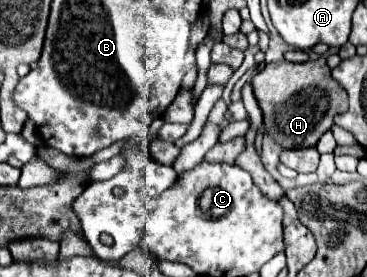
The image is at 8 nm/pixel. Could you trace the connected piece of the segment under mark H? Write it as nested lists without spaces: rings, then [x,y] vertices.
[[[324,57],[306,63],[290,63],[286,59],[268,63],[254,75],[254,95],[264,115],[266,133],[282,149],[316,147],[318,139],[332,127],[334,115],[348,109],[348,95],[332,79]]]

